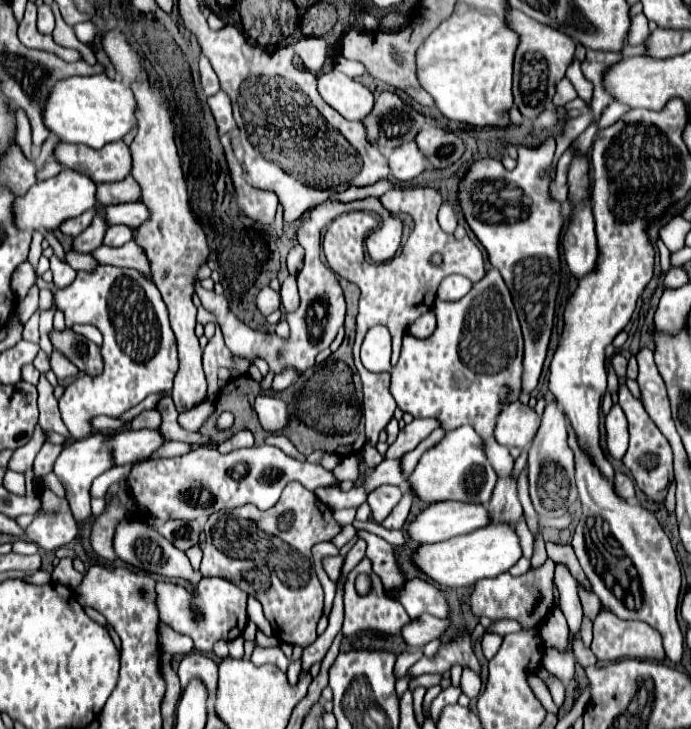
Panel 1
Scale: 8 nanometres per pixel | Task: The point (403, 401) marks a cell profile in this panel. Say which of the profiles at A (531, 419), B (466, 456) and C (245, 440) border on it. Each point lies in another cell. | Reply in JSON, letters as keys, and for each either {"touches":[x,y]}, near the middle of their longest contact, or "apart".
{"A":{"touches":[495,424]},"B":{"touches":[482,445]},"C":"apart"}

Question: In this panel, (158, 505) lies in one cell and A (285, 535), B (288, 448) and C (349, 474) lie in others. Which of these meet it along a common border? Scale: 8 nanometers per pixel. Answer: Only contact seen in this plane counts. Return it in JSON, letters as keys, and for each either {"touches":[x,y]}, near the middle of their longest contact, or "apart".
{"A":{"touches":[271,506]},"B":{"touches":[284,452]},"C":{"touches":[334,477]}}

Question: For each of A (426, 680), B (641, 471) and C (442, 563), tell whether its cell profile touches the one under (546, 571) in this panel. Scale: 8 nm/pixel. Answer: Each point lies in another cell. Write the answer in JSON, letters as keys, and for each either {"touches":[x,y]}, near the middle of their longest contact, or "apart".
{"A":"apart","B":"apart","C":{"touches":[489,577]}}

